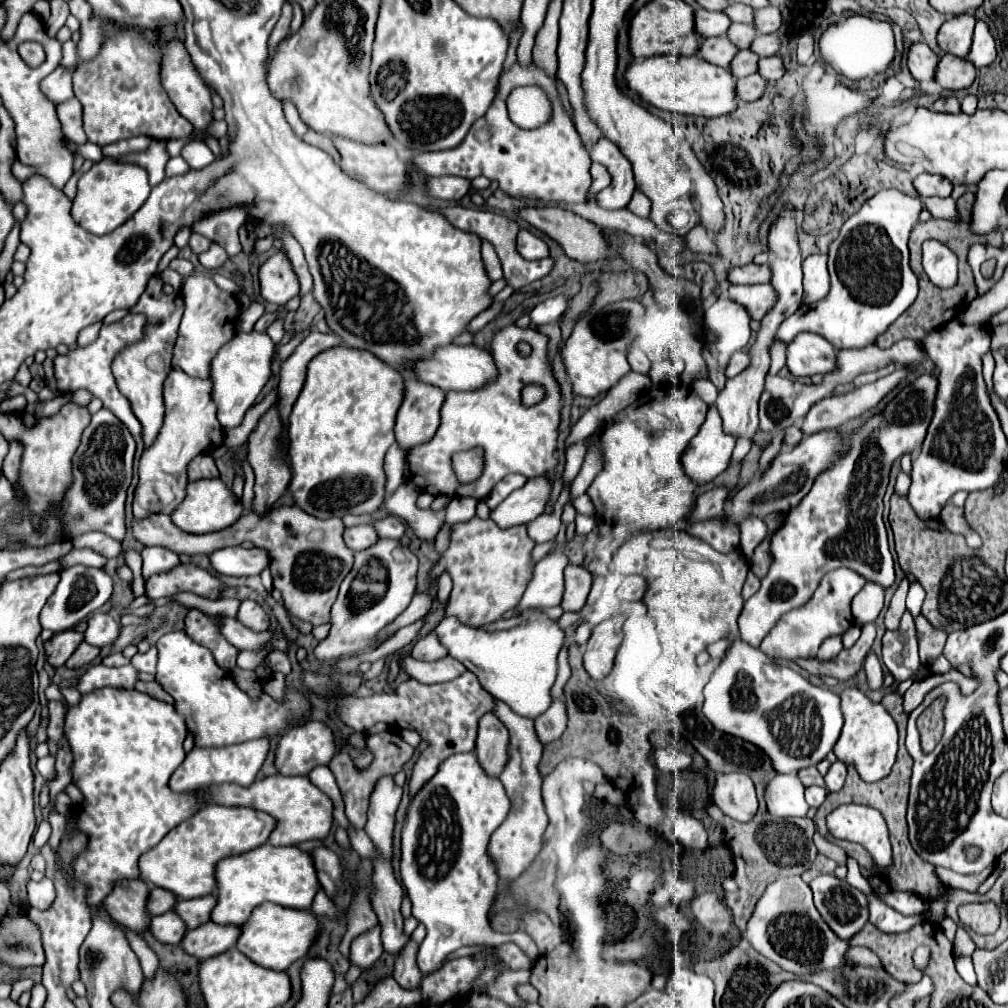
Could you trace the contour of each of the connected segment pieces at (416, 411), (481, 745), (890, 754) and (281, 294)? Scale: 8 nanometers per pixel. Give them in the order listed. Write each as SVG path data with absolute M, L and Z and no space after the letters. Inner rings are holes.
M417 380L405 382L405 400L397 412L395 424L395 438L401 450L409 452L435 436L441 424L439 410L443 400L445 392L435 386L419 384Z
M485 714L479 720L479 734L477 734L477 758L483 764L483 768L499 776L505 762L507 762L507 744L509 744L509 732L505 724L493 714Z
M849 688L841 694L841 710L845 716L845 726L833 748L835 756L847 766L855 766L861 780L865 782L877 782L885 778L895 764L898 751L899 734L895 720L881 704L873 704L857 688ZM893 732L895 732L895 740L893 740Z
M285 252L271 256L259 270L261 296L277 306L285 306L299 294L299 280Z

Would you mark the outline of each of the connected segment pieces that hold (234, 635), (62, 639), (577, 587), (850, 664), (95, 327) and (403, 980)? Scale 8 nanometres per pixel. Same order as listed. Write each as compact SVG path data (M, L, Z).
M223 616L223 620L219 620L221 626L221 634L233 644L237 646L239 650L245 650L245 648L261 648L265 642L269 642L269 638L273 637L285 637L284 634L278 634L277 632L263 632L263 634L255 634L251 630L247 630L239 620L235 618L229 618L229 616Z
M65 630L55 634L49 642L45 642L45 650L47 650L47 662L53 664L55 668L63 666L71 654L79 648L79 644L85 642L83 632L79 630Z
M567 566L565 570L565 594L561 600L561 608L565 612L577 612L585 606L587 596L591 592L593 576L583 566Z
M865 624L861 628L861 638L851 646L851 650L841 650L839 656L829 662L797 660L797 664L815 676L833 676L833 678L845 682L845 680L851 680L861 670L863 660L869 652L873 640L875 640L875 624Z
M98 322L81 330L77 339L78 345L80 347L84 347L95 341L98 337L101 327L102 322Z
M409 938L405 948L395 958L393 978L403 988L417 988L421 984L421 972L417 968L417 950L419 950L419 944L413 938Z

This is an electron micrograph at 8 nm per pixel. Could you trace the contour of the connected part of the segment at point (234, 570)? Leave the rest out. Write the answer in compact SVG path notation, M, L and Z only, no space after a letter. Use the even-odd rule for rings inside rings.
M221 548L209 558L213 568L225 576L259 576L265 568L271 566L271 556L263 548Z

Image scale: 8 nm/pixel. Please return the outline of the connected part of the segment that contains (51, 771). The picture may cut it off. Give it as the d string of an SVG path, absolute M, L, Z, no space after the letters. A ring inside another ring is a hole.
M41 758L39 762L37 762L37 768L39 768L39 772L45 776L45 780L49 782L49 780L53 780L55 778L55 760L53 758Z

